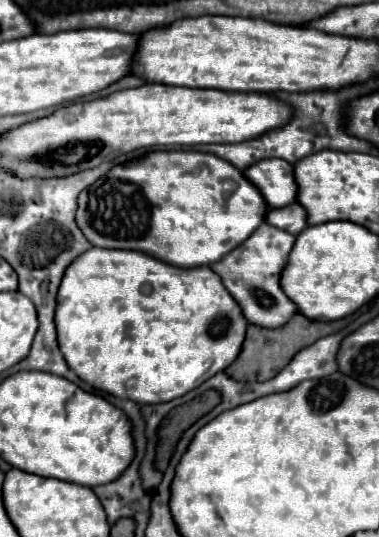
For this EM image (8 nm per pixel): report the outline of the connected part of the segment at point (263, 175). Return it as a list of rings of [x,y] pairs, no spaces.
[[[263,159],[243,175],[259,189],[269,207],[283,207],[295,201],[297,185],[293,179],[293,165],[283,159]]]

